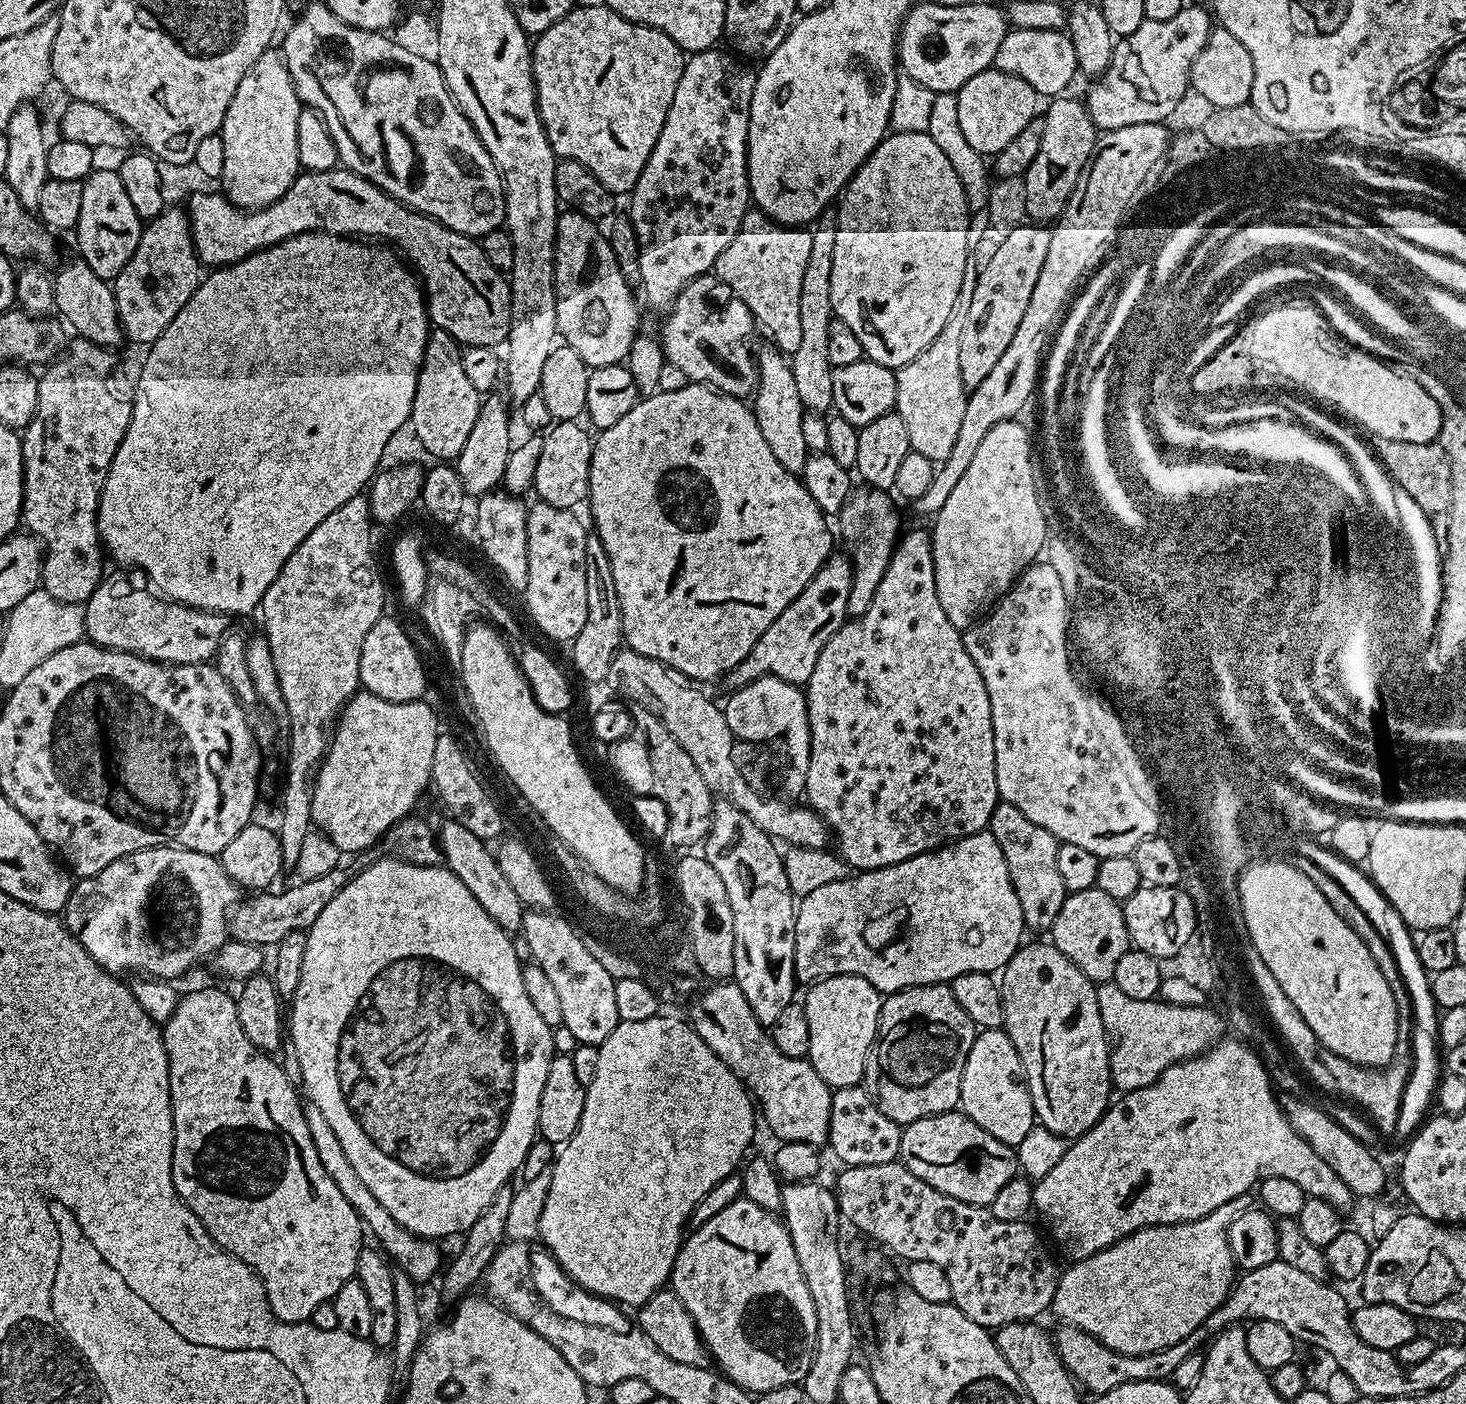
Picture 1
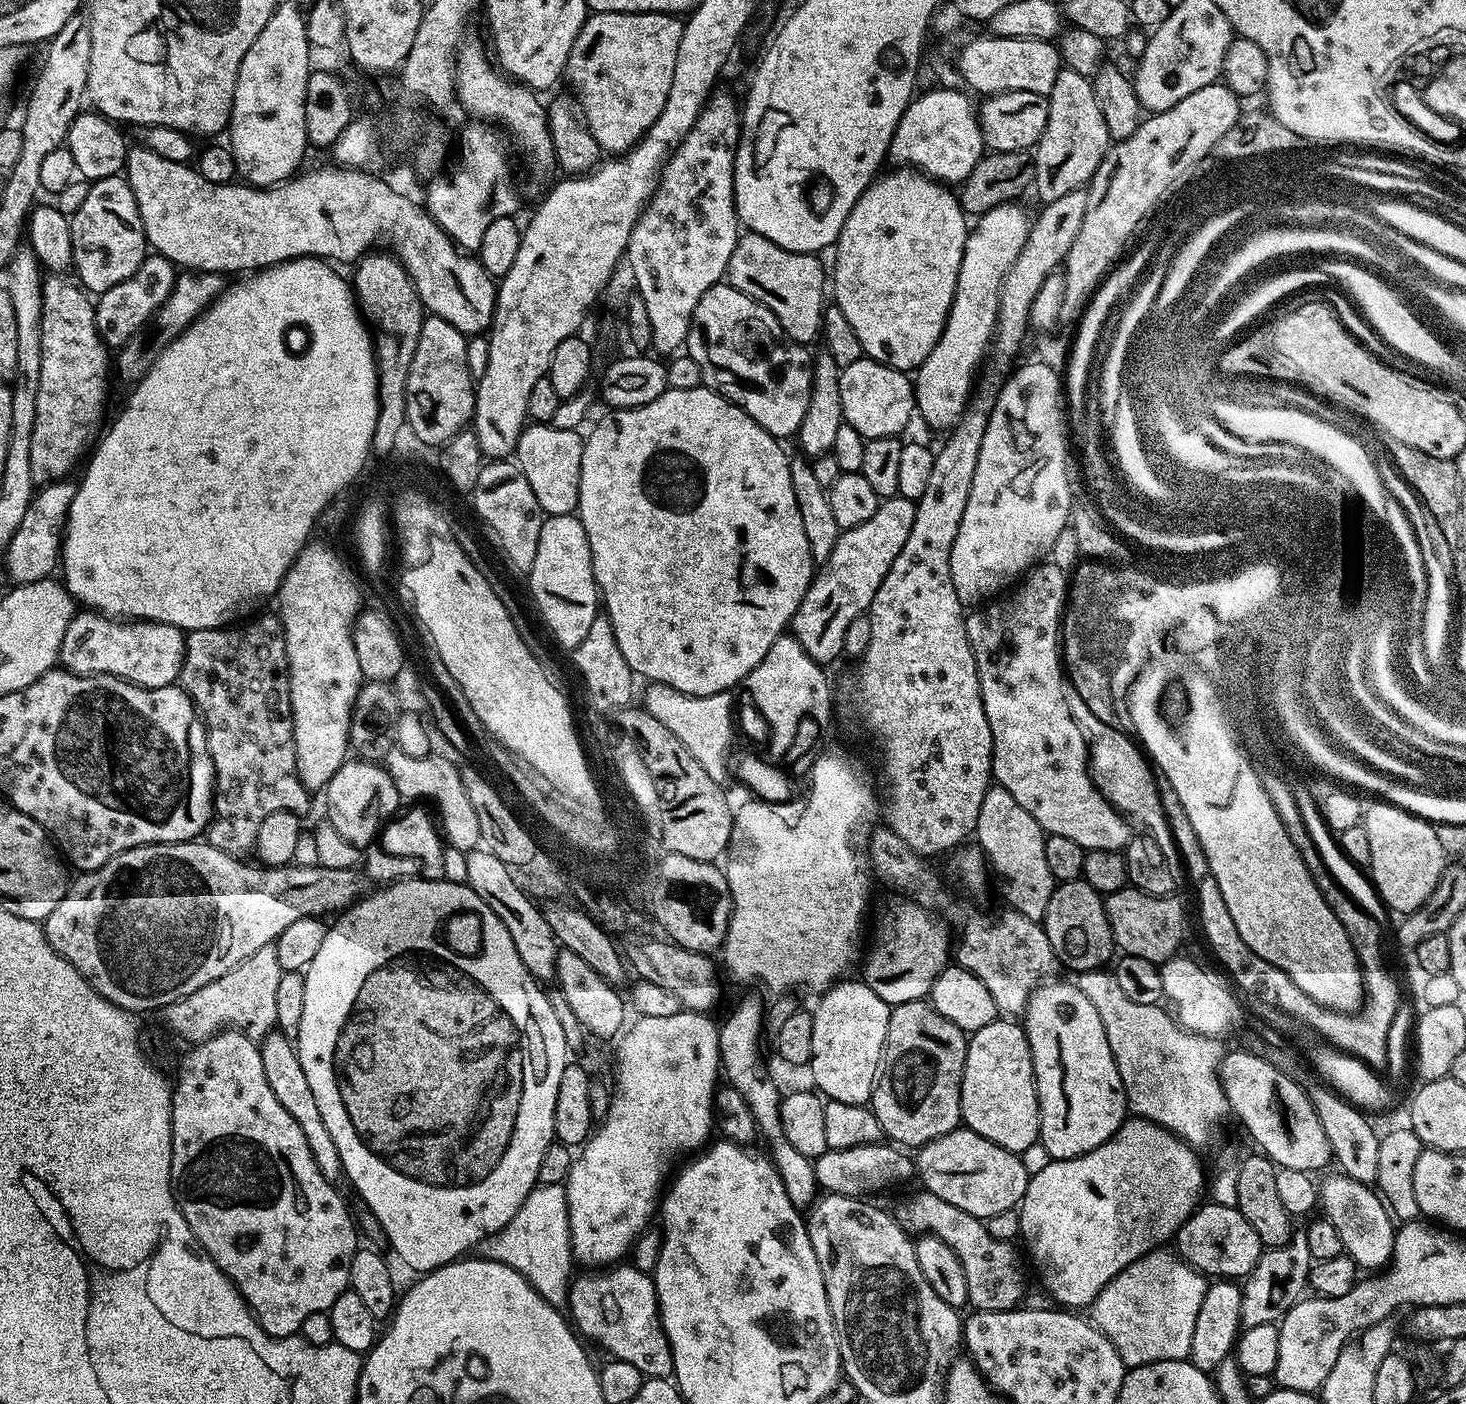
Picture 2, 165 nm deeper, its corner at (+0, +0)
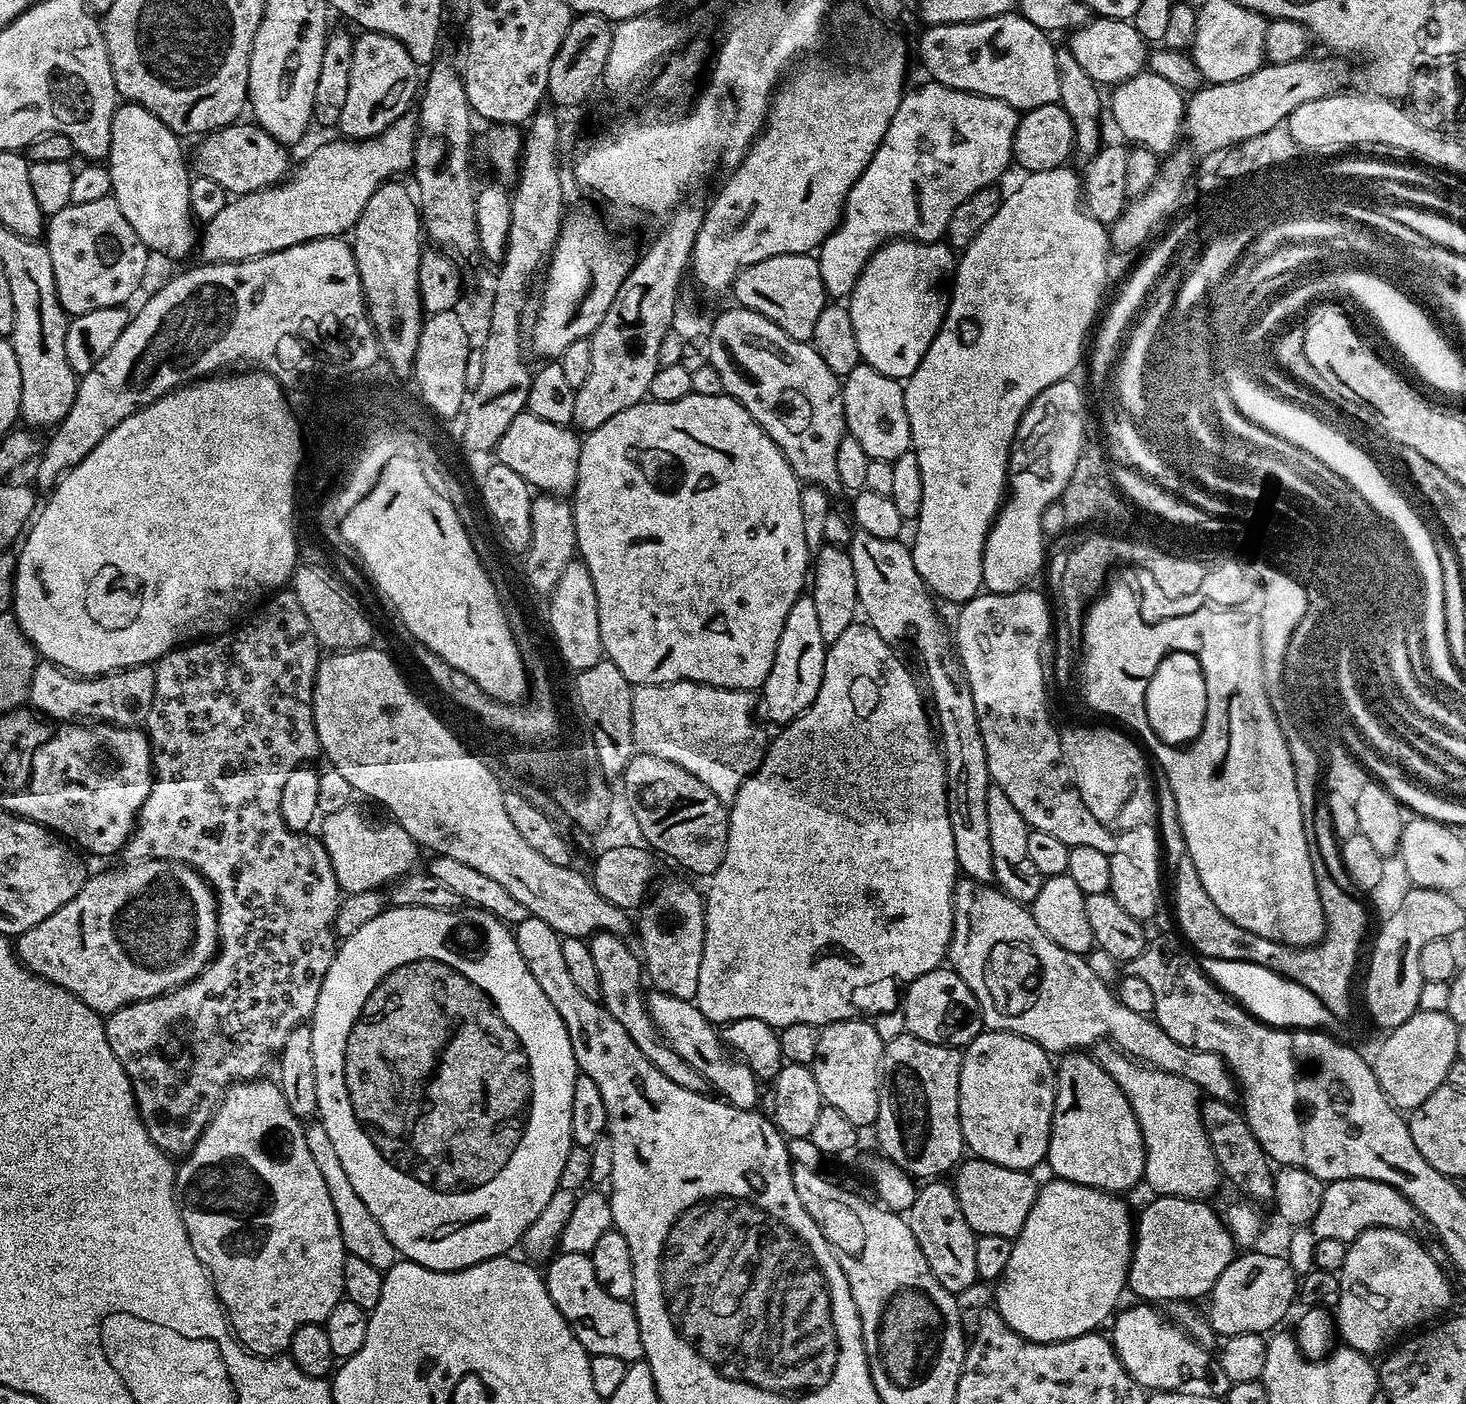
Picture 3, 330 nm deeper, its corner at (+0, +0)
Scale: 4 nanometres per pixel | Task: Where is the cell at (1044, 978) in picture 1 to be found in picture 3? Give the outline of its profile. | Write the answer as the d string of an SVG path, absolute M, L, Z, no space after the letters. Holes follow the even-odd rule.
M1070 1051L1061 1055L1056 1064L1056 1097L1046 1159L1050 1166L1054 1166L1057 1178L1075 1184L1089 1184L1091 1188L1103 1188L1116 1194L1124 1194L1127 1188L1136 1183L1139 1185L1144 1179L1144 1139L1138 1118L1134 1118L1134 1110L1118 1082L1114 1082L1114 1078L1102 1070L1095 1055L1087 1051Z

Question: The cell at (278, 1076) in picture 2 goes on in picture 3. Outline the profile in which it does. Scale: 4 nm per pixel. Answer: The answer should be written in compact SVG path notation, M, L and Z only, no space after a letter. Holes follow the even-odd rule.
M319 1122L313 1124L305 1129L304 1137L317 1169L321 1171L326 1190L330 1193L330 1200L338 1217L339 1233L342 1234L345 1251L351 1256L362 1258L364 1262L369 1262L376 1269L385 1272L397 1263L396 1248L386 1238L385 1231L379 1226L370 1210L366 1210L366 1204L362 1198L358 1198L354 1186L350 1186L346 1170L342 1170L342 1162L339 1161L338 1154L334 1154L334 1146L331 1145L330 1136L326 1134L323 1124Z

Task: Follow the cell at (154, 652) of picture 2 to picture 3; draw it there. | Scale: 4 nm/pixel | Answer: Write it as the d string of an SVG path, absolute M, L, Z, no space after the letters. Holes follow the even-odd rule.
M41 659L34 666L27 699L37 713L45 712L56 722L99 722L117 728L135 728L143 725L154 702L155 667L140 664L136 668L121 668L91 678L74 678L57 664Z

